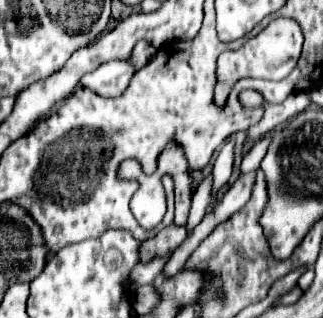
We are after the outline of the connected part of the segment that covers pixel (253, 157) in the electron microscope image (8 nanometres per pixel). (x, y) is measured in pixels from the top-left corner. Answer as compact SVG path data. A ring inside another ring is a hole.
M265 137L265 139L257 141L257 143L253 145L253 149L243 157L243 161L241 161L241 175L245 175L245 173L249 173L249 171L259 169L259 161L263 159L265 149L267 149L267 145L269 145L269 141L271 141L269 137Z

